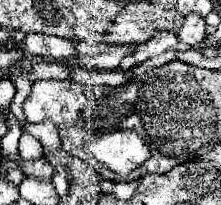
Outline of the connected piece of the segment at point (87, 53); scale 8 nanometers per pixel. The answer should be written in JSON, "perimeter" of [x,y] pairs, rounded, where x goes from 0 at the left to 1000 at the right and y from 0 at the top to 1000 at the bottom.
{"perimeter":[[[330,195],[348,234],[348,302],[403,341],[520,341],[548,283],[611,254],[611,224],[412,224],[367,195]]]}

